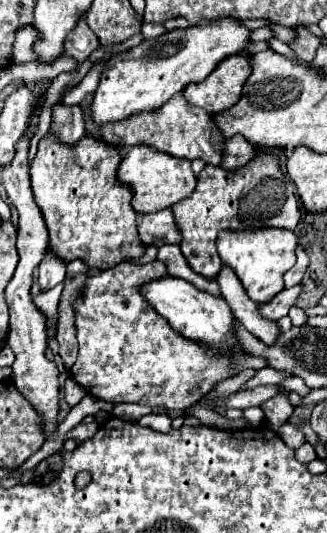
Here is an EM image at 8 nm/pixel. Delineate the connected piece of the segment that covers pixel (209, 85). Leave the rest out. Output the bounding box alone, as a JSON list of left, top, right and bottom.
[183,56,251,116]

